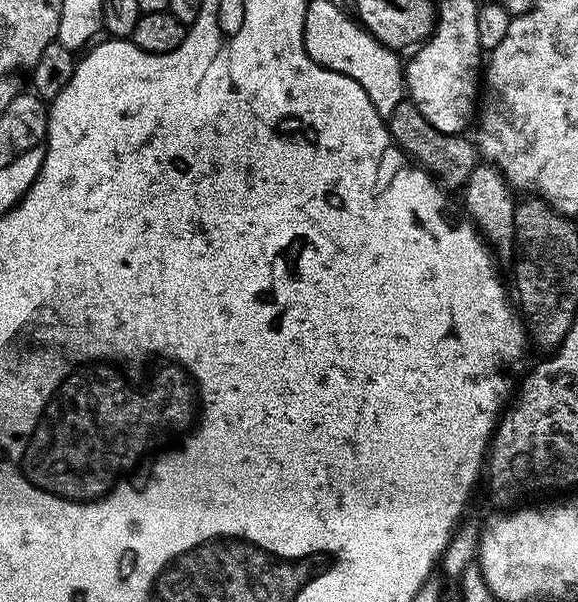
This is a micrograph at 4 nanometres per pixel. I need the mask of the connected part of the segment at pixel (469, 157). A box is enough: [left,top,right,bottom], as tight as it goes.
[386,101,478,188]

